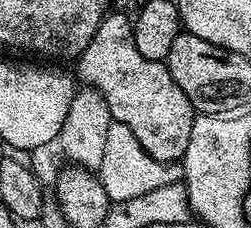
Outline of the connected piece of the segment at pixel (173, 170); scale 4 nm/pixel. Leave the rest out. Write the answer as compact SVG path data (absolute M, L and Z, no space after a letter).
M111 120L108 127L108 139L104 143L104 159L96 176L102 182L107 198L117 203L146 195L157 188L182 181L182 166L168 161L152 159L149 148L139 137L134 126L125 121Z

